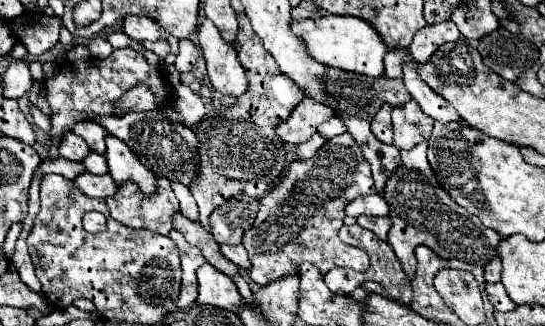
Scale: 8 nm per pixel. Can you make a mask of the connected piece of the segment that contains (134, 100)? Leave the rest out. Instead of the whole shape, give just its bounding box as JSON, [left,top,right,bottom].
[115,84,155,116]

